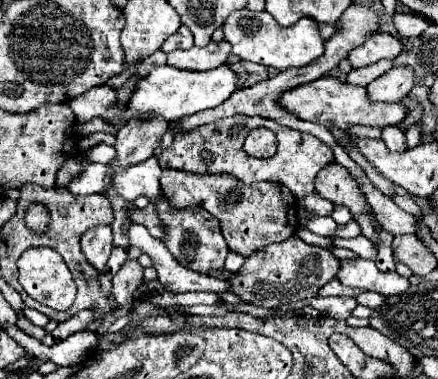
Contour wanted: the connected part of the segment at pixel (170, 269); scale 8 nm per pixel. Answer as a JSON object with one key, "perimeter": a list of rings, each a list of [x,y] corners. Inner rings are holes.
{"perimeter":[[[133,223],[129,227],[129,241],[131,245],[141,247],[153,259],[153,267],[157,269],[159,281],[167,291],[175,291],[175,293],[187,293],[187,291],[227,293],[229,291],[229,285],[225,285],[223,279],[207,277],[189,269],[183,269],[177,263],[177,259],[169,253],[169,249],[159,239],[153,239],[143,225]]]}

